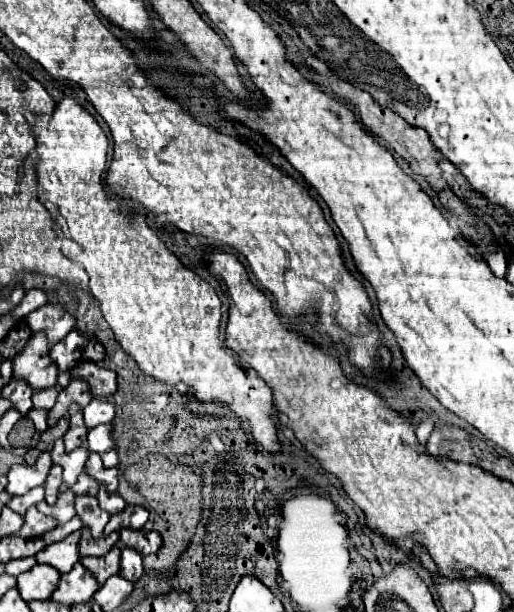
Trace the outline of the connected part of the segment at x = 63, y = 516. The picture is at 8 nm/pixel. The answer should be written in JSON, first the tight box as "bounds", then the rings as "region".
{"bounds":[37,490,75,524],"region":[[[65,490],[65,492],[59,492],[59,498],[57,498],[57,502],[53,506],[49,506],[45,500],[41,500],[37,504],[37,508],[39,508],[39,512],[43,512],[47,516],[57,518],[59,524],[65,524],[75,516],[73,500],[75,500],[75,494],[71,490]]]}

